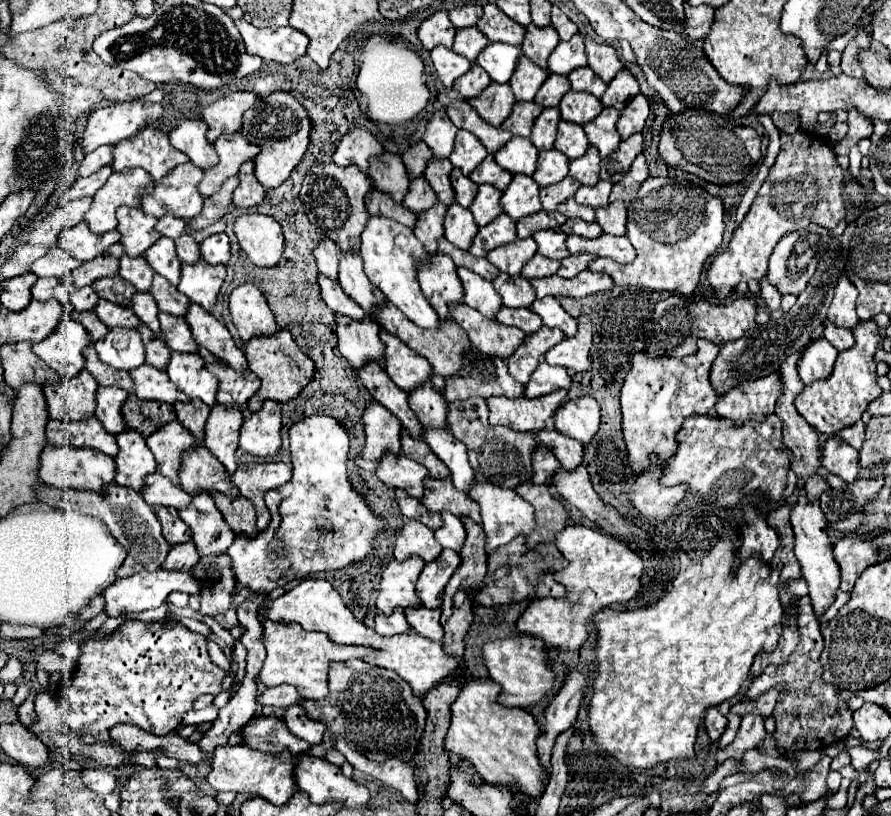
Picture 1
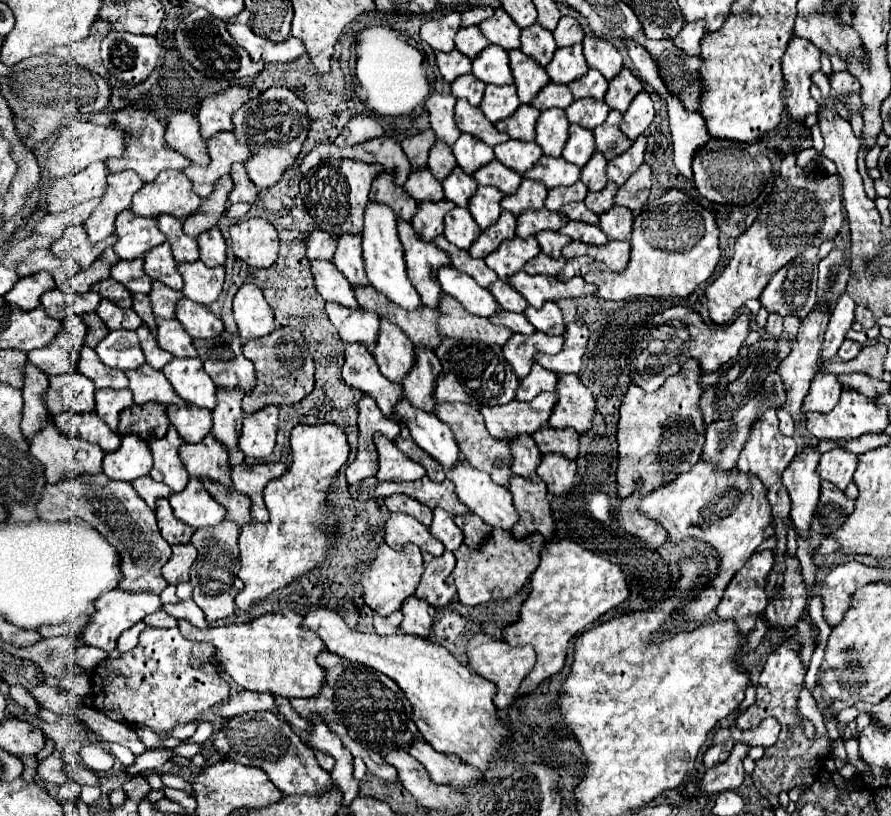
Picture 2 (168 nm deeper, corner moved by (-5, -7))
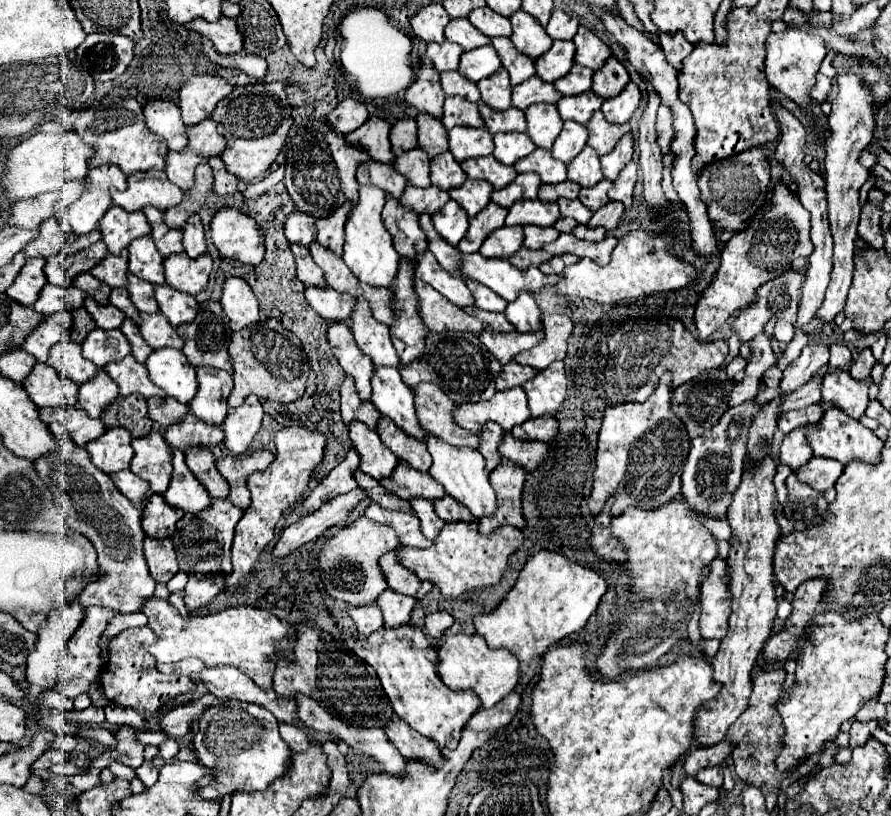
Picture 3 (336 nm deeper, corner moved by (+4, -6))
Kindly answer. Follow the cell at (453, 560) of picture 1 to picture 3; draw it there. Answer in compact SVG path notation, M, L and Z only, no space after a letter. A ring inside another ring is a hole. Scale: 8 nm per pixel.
M392 551L380 559L380 567L384 571L384 577L388 581L388 587L396 593L418 597L418 591L422 589L422 581L416 577L414 571L404 567L398 559L398 553Z

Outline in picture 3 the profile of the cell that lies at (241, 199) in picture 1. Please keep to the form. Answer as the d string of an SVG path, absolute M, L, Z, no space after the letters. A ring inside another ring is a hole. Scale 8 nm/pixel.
M220 157L208 161L214 171L214 193L216 195L232 195L238 191L238 179L232 177Z

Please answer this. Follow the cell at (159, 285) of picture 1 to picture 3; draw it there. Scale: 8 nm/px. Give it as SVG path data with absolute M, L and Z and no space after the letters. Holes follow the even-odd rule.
M128 275L128 291L130 291L130 299L136 305L136 309L140 313L156 313L158 311L158 303L154 297L154 287L136 277L136 275Z

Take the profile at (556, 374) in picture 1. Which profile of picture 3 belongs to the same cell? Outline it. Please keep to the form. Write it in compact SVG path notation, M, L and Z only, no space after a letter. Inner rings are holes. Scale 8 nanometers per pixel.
M516 361L504 365L504 371L500 375L500 379L496 381L496 387L498 391L506 391L506 389L512 389L516 385L524 385L526 381L534 379L538 371L534 367L528 367L528 365L520 365Z

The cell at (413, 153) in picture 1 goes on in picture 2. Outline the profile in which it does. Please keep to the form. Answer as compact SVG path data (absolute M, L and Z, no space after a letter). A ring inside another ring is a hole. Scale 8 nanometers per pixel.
M427 128L415 136L409 136L401 142L403 152L407 154L413 170L427 166L427 156L429 156L429 150L433 144L435 144L435 132L431 128Z

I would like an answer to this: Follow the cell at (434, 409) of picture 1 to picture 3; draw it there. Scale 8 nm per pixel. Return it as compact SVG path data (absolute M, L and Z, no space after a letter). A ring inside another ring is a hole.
M400 261L400 275L396 277L396 307L400 307L400 319L392 323L390 337L402 359L402 365L410 365L424 351L424 339L428 329L420 317L420 299L414 291L414 269Z

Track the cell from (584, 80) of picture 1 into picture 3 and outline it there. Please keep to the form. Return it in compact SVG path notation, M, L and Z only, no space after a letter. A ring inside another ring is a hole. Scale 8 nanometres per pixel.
M574 65L568 75L554 81L554 87L562 95L580 95L580 93L586 93L592 89L592 77L594 77L592 69L582 67L582 65Z

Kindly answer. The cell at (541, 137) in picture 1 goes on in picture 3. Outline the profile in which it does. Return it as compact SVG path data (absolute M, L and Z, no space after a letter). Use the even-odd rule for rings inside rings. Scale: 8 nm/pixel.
M536 103L526 109L526 121L528 121L528 137L534 141L540 149L550 149L554 139L558 137L558 131L562 129L562 119L558 115L556 105Z

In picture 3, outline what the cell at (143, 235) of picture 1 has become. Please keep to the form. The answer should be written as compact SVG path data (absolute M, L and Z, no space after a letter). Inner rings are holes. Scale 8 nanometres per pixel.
M112 205L100 219L100 231L102 241L108 245L108 251L112 255L120 255L120 251L126 249L134 239L152 233L150 223L144 219L144 215L128 215L128 211L116 205Z

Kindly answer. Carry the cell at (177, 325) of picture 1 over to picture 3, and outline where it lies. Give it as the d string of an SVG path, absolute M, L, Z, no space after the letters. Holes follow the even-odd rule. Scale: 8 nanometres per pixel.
M160 313L142 315L140 331L142 331L144 341L146 341L152 349L162 349L162 347L182 349L182 339L178 337L176 329L174 329L174 327L168 323L168 319L164 319L164 315L160 315Z

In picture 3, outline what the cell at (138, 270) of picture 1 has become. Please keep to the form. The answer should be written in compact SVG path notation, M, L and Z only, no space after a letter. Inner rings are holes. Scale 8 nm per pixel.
M128 249L120 255L108 253L90 273L110 287L128 287Z

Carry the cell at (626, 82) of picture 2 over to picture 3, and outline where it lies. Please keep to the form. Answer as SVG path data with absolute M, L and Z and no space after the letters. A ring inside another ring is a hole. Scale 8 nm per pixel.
M610 57L608 63L600 69L594 71L594 83L592 83L592 91L596 95L600 95L602 99L612 99L616 95L620 95L620 91L630 83L630 75L624 69L624 65Z

